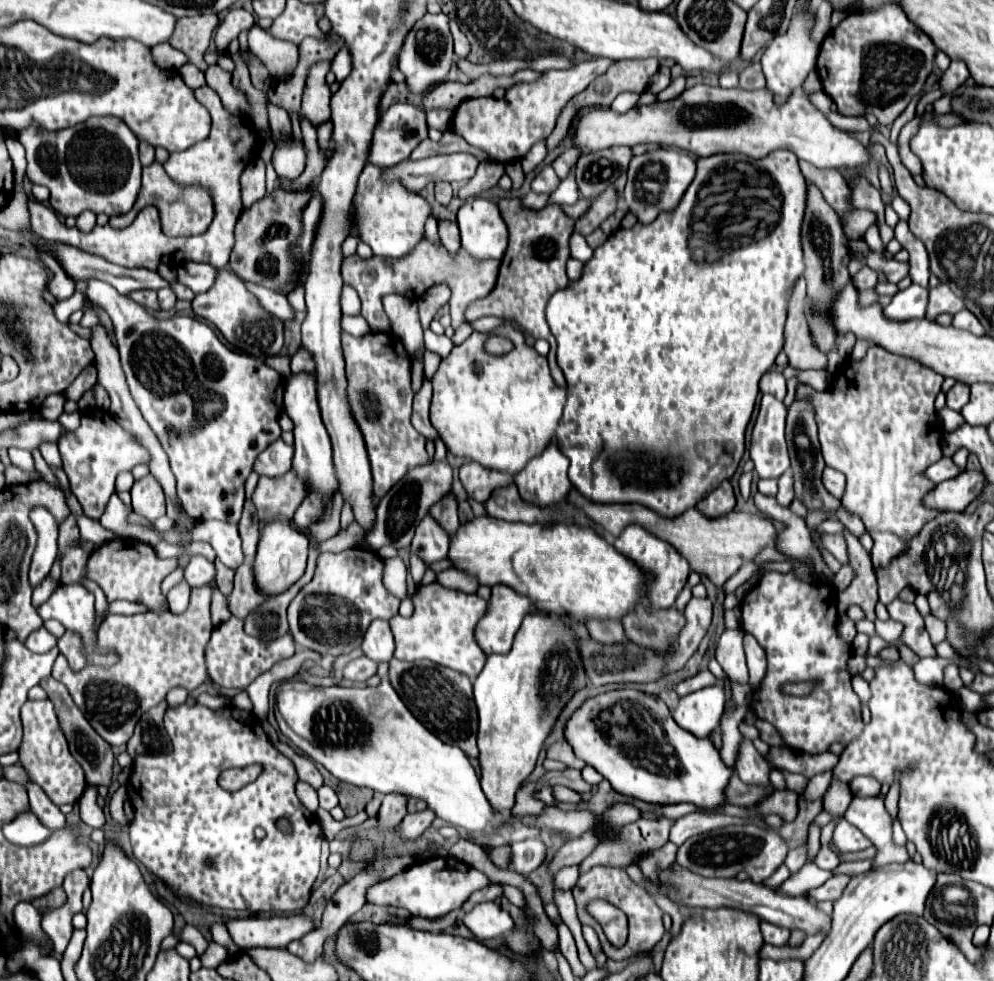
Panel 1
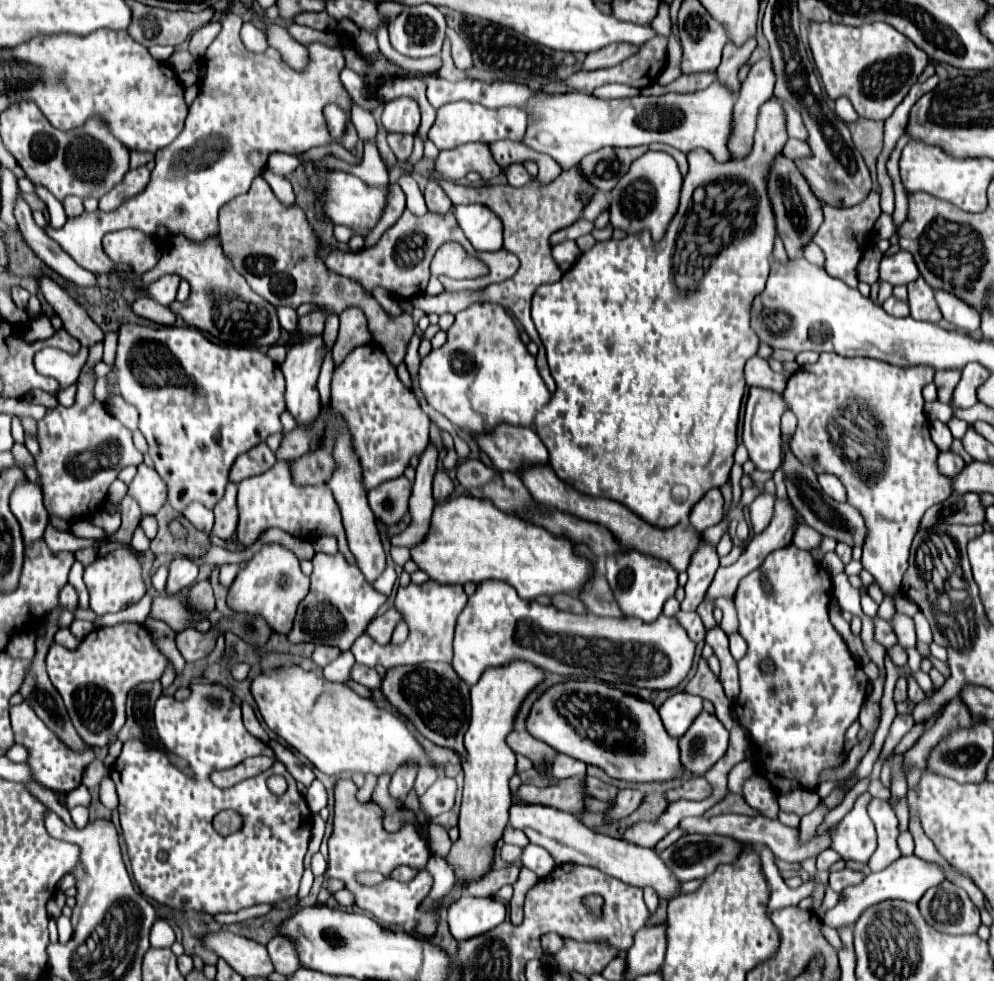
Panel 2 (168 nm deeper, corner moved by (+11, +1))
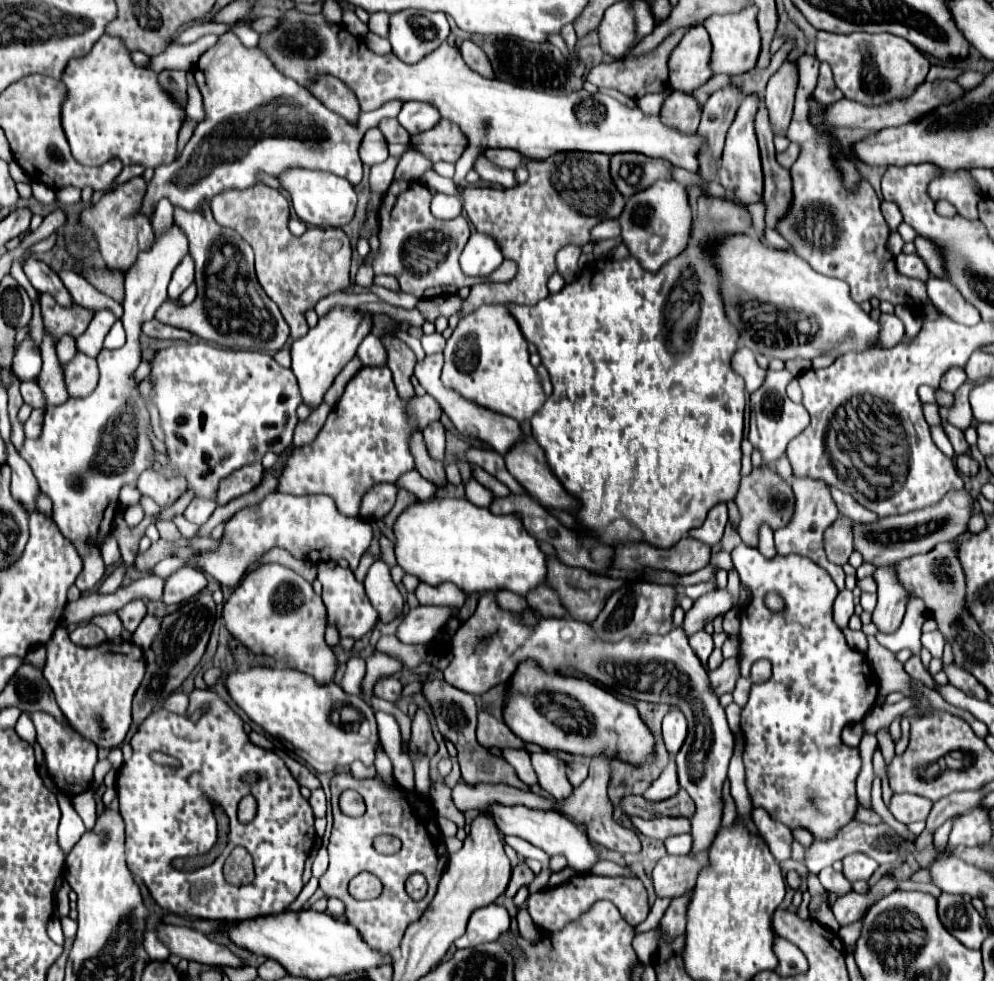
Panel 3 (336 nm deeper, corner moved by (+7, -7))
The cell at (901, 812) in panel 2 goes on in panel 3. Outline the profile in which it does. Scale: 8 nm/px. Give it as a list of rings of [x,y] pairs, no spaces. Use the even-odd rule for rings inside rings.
[[[894,795],[890,805],[890,813],[900,821],[900,823],[912,823],[912,821],[926,821],[928,811],[932,809],[932,801],[920,797],[920,795]]]

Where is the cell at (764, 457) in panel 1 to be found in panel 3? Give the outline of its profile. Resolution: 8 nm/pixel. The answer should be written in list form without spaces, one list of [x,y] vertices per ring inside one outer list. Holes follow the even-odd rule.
[[[782,369],[782,371],[770,371],[766,373],[766,381],[760,389],[756,389],[750,395],[750,435],[748,439],[752,441],[754,447],[760,449],[762,459],[766,463],[774,463],[778,457],[786,453],[788,443],[808,427],[810,415],[808,411],[800,405],[788,399],[786,395],[786,385],[792,381],[792,373]]]

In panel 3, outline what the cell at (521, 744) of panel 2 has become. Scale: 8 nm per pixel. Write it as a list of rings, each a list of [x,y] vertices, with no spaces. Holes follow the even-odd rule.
[[[486,711],[478,713],[478,743],[484,747],[522,747],[524,741],[520,741],[502,721],[488,715]]]

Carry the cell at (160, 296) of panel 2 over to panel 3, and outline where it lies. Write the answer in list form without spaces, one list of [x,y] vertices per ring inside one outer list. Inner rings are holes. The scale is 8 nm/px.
[[[186,255],[184,261],[180,261],[180,265],[176,267],[170,287],[168,287],[168,295],[170,297],[180,297],[184,289],[188,289],[194,283],[194,263],[192,257]]]

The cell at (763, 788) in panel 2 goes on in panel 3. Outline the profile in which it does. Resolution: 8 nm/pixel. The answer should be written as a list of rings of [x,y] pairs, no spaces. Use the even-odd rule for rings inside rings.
[[[754,809],[752,811],[752,821],[764,841],[770,847],[770,853],[776,857],[776,861],[788,861],[792,853],[792,831],[780,821],[772,821],[772,817],[764,809]]]

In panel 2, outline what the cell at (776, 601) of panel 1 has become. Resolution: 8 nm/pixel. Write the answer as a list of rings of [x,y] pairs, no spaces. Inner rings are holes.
[[[788,545],[788,547],[784,547],[784,549],[772,551],[772,555],[768,555],[768,557],[764,559],[764,563],[762,563],[756,571],[748,573],[748,575],[740,581],[738,591],[736,591],[736,595],[734,595],[734,605],[736,605],[736,613],[738,613],[738,623],[740,623],[740,625],[738,625],[738,633],[740,633],[740,635],[746,639],[746,643],[748,643],[748,653],[746,653],[746,657],[744,657],[742,661],[738,661],[738,669],[740,669],[740,695],[738,695],[738,705],[740,705],[742,709],[734,709],[734,715],[736,715],[738,723],[748,729],[748,733],[752,735],[752,741],[754,741],[756,749],[762,753],[762,771],[760,771],[760,773],[770,781],[770,785],[772,785],[772,789],[774,789],[776,793],[784,793],[784,791],[792,791],[792,789],[812,789],[812,787],[816,785],[816,779],[818,779],[818,775],[820,775],[822,769],[842,765],[842,761],[844,761],[844,759],[842,759],[844,733],[846,733],[846,729],[858,719],[860,707],[862,707],[862,703],[864,703],[864,699],[866,699],[868,677],[866,677],[864,671],[862,671],[862,679],[860,679],[860,665],[856,663],[856,659],[854,659],[852,653],[848,651],[848,647],[846,647],[842,635],[834,629],[834,625],[830,623],[830,617],[828,617],[830,591],[832,591],[832,583],[830,583],[828,571],[826,571],[822,565],[814,563],[814,559],[812,559],[812,555],[810,555],[808,551],[802,551],[802,549],[794,547],[794,545]],[[762,577],[766,577],[766,581],[770,583],[770,591],[764,587]],[[766,657],[770,657],[770,659],[774,661],[774,665],[776,665],[776,671],[774,671],[774,673],[762,673],[762,671],[760,671],[758,665],[760,665],[760,661],[766,659]]]

